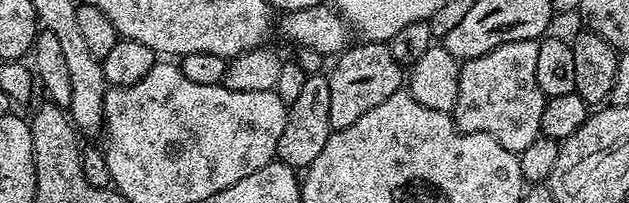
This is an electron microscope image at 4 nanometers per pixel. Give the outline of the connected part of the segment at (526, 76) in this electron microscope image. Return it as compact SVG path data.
M539 40L511 41L494 47L486 55L469 57L460 66L458 75L458 101L451 118L462 133L488 133L506 151L520 154L542 134L544 92L538 87Z

